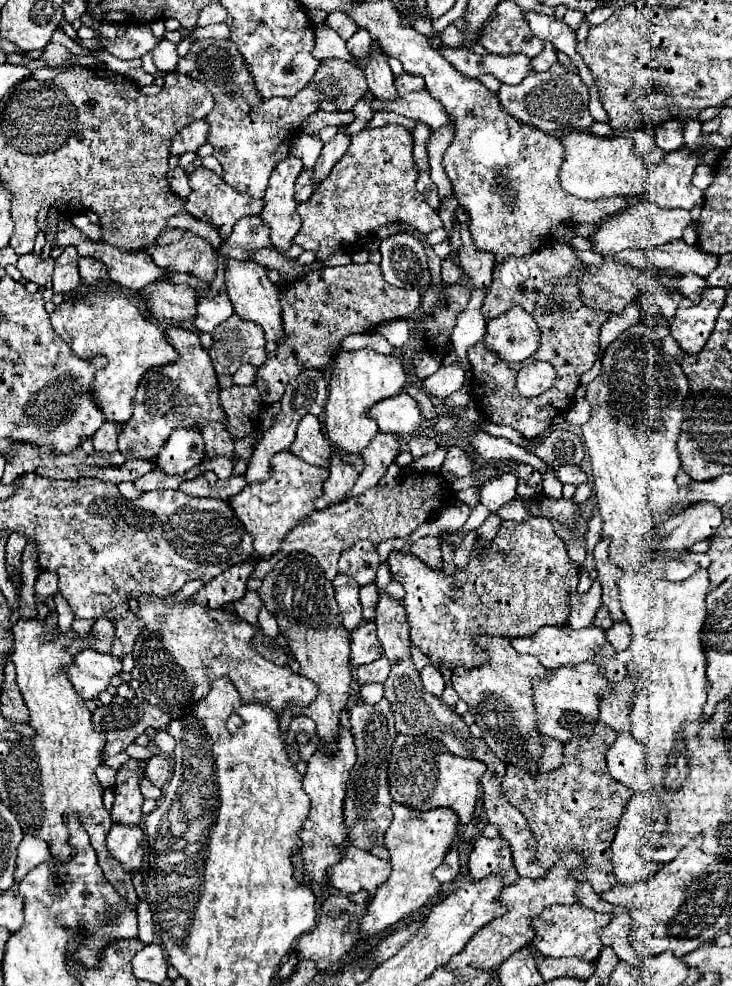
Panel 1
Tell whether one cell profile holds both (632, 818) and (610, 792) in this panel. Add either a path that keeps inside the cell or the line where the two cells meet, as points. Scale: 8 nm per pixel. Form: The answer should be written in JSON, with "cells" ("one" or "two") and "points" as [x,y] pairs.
{"cells":"two","points":[[623,814],[631,798]]}

